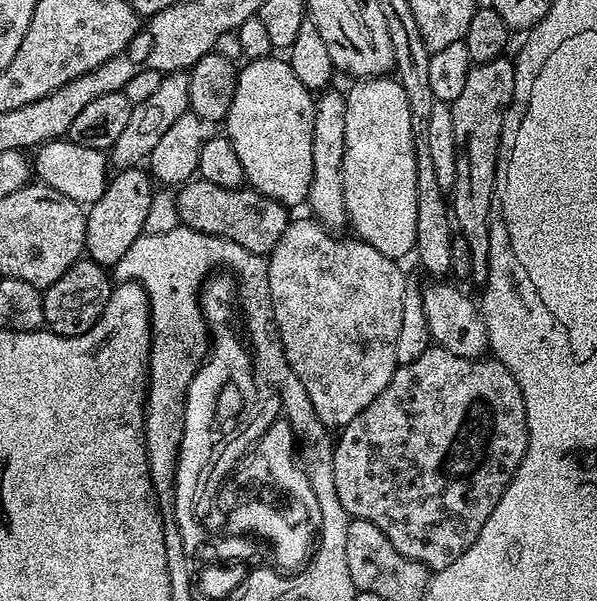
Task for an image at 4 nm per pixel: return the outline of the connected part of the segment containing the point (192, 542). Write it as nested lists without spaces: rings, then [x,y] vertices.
[[[210,351],[204,362],[201,362],[199,370],[191,380],[190,387],[187,389],[187,399],[184,404],[184,423],[183,437],[180,440],[179,459],[176,461],[175,471],[175,491],[172,494],[174,506],[172,512],[178,519],[178,529],[182,536],[183,551],[189,557],[195,556],[197,550],[201,550],[200,529],[196,529],[195,519],[192,519],[190,506],[188,503],[193,501],[191,495],[194,487],[194,475],[196,469],[202,463],[205,455],[200,453],[204,445],[208,445],[208,421],[216,421],[216,412],[214,411],[214,401],[216,401],[217,390],[220,389],[220,353]]]

